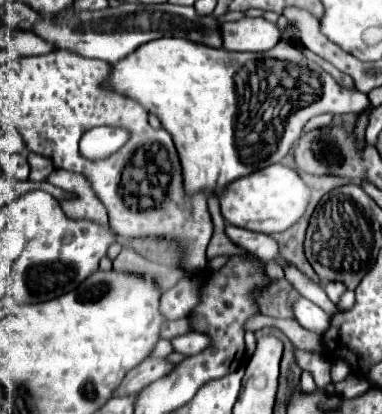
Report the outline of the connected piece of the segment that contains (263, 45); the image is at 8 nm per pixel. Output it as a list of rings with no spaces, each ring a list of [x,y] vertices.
[[[244,17],[236,23],[222,23],[224,49],[230,51],[268,51],[280,43],[280,29],[262,17]]]

